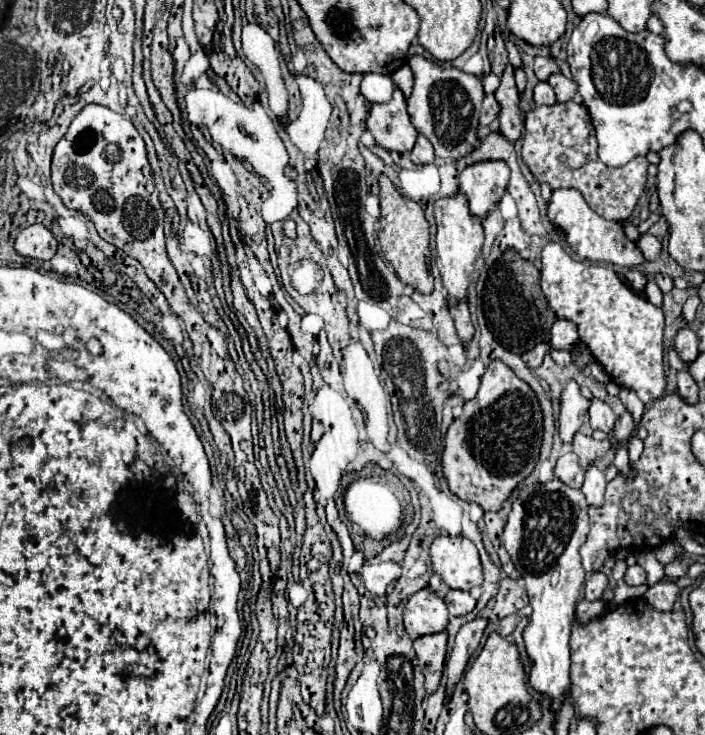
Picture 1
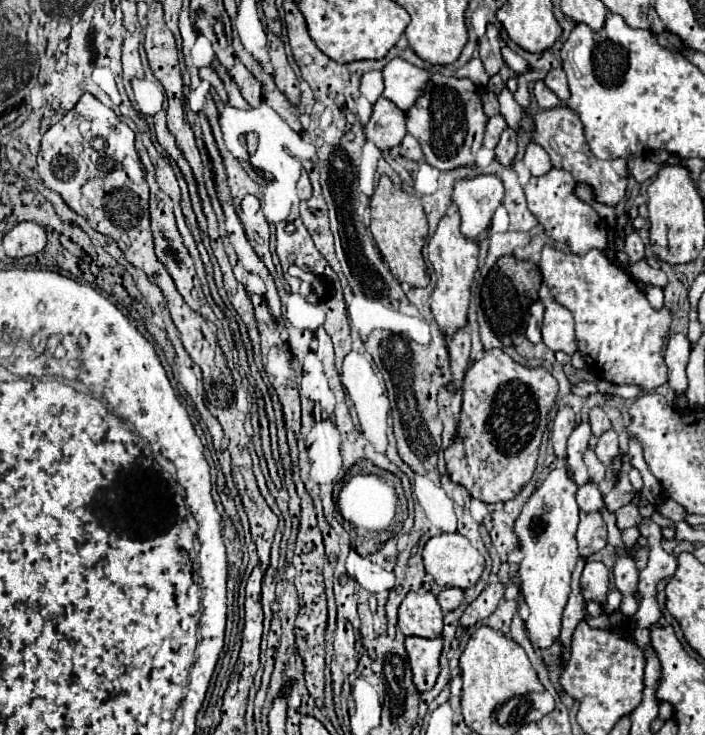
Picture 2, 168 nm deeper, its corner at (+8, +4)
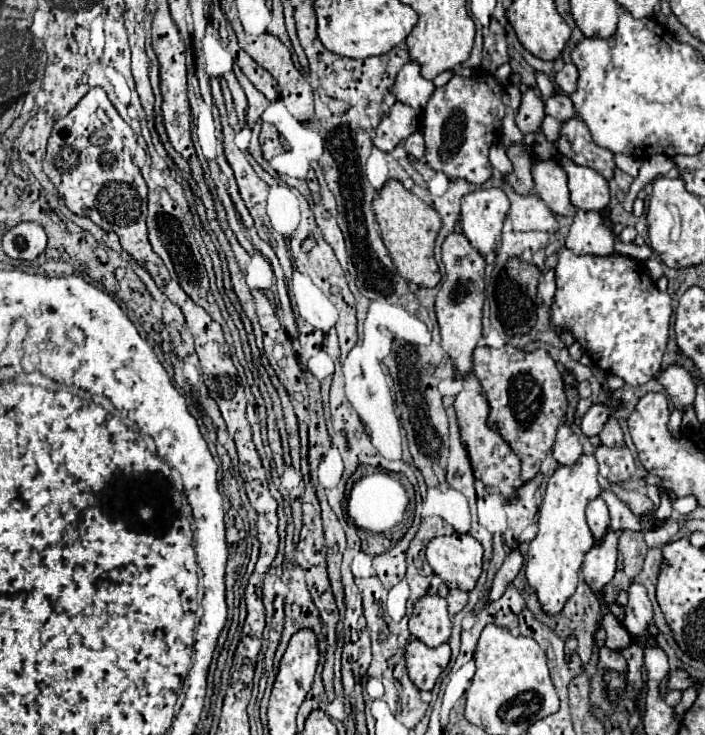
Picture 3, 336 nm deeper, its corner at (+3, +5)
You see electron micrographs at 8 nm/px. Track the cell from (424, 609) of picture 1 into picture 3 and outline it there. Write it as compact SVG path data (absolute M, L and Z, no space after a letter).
M424 595L414 603L414 611L408 621L414 639L420 639L428 647L438 647L450 637L450 617L446 611L446 599L440 595Z

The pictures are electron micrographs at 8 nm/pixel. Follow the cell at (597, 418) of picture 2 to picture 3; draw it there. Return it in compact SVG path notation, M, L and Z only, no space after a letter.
M610 417L602 429L602 433L598 435L602 439L602 445L624 445L624 439L622 439L622 429L618 425L618 421L614 417Z

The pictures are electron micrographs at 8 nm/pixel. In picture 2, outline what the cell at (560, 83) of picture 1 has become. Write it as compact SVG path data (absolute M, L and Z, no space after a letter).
M563 68L549 70L545 76L545 84L561 98L561 102L565 102L569 98L569 86L567 86L567 78L565 78Z

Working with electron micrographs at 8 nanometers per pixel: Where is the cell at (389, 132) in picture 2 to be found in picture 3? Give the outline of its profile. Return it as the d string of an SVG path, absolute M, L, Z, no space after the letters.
M394 103L390 113L384 115L380 125L372 133L372 143L382 151L392 151L398 143L402 143L408 135L420 129L420 115L412 107L404 103Z

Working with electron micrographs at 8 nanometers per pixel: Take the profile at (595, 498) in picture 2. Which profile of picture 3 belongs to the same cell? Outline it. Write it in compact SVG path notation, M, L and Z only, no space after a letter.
M596 497L588 503L586 507L586 519L588 519L588 525L590 525L590 531L592 535L598 539L604 535L606 527L610 525L610 515L608 515L608 507L604 503L602 497Z

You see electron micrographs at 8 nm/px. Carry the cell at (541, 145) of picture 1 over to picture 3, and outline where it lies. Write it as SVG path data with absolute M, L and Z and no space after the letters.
M572 117L562 123L562 133L560 133L556 147L572 163L590 167L608 181L614 177L614 171L616 171L614 153L594 145L594 141L590 137L590 129L586 127L586 123L582 119Z

